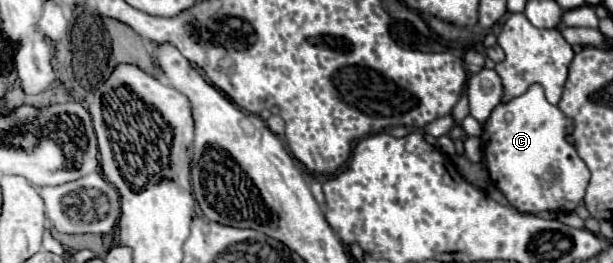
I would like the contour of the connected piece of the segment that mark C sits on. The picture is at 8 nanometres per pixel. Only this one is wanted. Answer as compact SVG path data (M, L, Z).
M534 84L508 104L498 104L482 130L484 160L496 188L520 212L572 212L584 198L590 170L566 142L570 120L548 104L542 86Z

